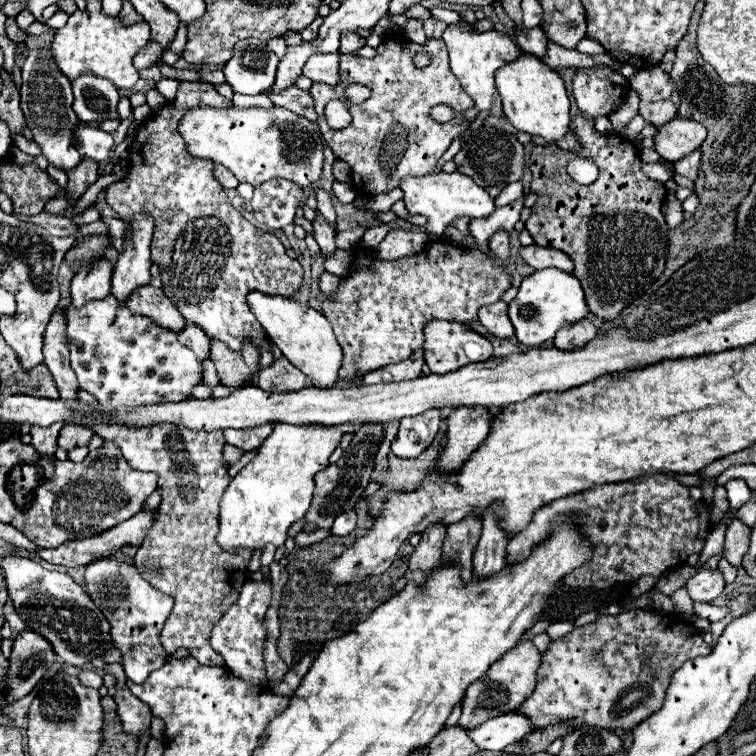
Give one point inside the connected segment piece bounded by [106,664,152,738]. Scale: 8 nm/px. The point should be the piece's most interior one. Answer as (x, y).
(135, 716)

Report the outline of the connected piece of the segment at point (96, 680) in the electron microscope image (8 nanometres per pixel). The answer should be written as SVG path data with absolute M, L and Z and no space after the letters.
M84 668L80 674L78 674L78 678L80 678L80 684L84 684L84 686L88 686L88 688L100 688L104 682L102 682L102 676L98 674L98 672L94 672L92 668Z

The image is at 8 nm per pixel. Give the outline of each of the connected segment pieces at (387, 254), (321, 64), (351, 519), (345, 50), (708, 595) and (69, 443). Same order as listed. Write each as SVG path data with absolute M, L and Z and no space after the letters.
M392 228L376 248L376 256L380 260L400 260L422 252L426 244L428 244L426 232L406 232L400 228Z
M340 54L310 56L304 64L304 76L312 82L324 82L328 86L340 84Z
M348 510L348 512L342 512L334 520L332 534L336 534L336 536L348 536L348 534L354 532L354 528L356 528L356 512L354 510Z
M344 34L340 38L340 54L354 54L362 46L366 46L366 38L362 38L358 34Z
M700 570L686 582L686 590L694 602L712 602L724 590L724 580L718 570Z
M66 424L62 430L60 430L60 436L58 436L58 446L64 448L64 450L72 450L76 446L88 446L90 438L94 436L94 432L90 428L84 428L84 426L76 426L76 424Z

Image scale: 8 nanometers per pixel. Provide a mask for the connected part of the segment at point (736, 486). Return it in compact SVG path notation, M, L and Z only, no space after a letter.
M740 478L726 482L724 488L726 488L726 492L728 492L728 500L730 500L731 510L738 510L742 504L746 504L746 502L750 500L752 490L750 490L748 484L746 484L744 480L740 480Z

